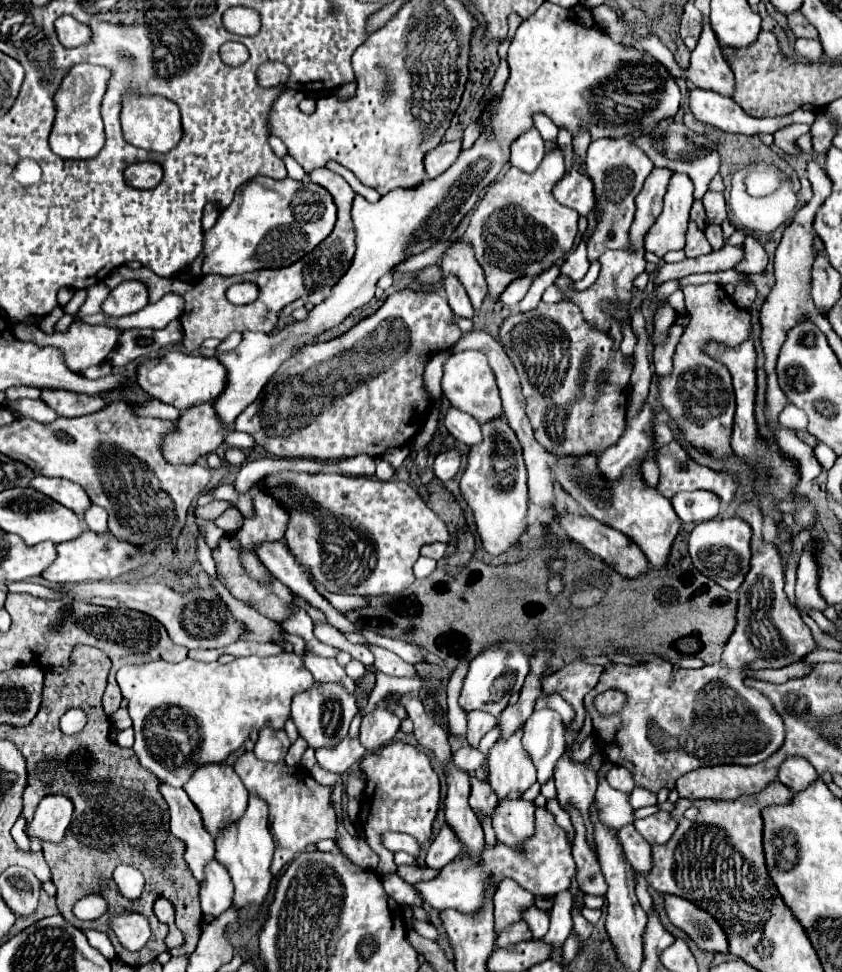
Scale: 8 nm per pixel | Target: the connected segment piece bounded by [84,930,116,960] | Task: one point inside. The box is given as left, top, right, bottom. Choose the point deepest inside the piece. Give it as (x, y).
(97, 939)

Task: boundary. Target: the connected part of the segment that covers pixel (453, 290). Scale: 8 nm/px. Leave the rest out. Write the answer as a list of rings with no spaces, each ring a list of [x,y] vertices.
[[[450,274],[450,276],[444,278],[444,290],[446,290],[446,298],[448,298],[448,304],[450,304],[452,312],[456,316],[472,318],[472,314],[474,314],[472,302],[470,302],[470,298],[468,298],[462,282],[458,282],[458,278],[454,278],[454,274]]]

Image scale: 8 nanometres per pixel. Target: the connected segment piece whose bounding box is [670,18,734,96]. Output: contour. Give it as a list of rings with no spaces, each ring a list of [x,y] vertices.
[[[704,18],[704,28],[702,28],[700,40],[692,52],[690,68],[684,72],[670,72],[670,74],[674,74],[674,78],[682,78],[698,88],[714,90],[722,96],[732,94],[734,74],[722,58],[716,34],[714,34],[708,18]]]

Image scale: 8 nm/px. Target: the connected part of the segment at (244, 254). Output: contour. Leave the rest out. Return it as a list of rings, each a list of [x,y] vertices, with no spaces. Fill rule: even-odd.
[[[256,176],[236,190],[232,204],[206,232],[204,250],[190,264],[188,276],[244,274],[260,268],[282,268],[312,252],[330,236],[336,224],[336,204],[330,192],[314,182]]]

